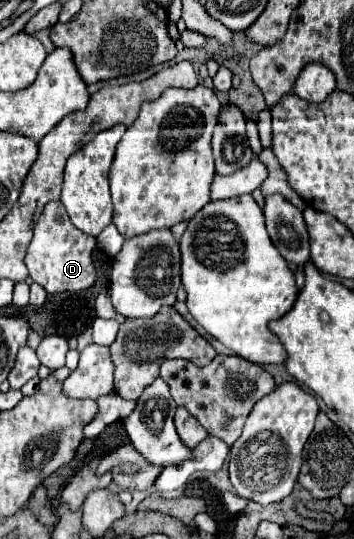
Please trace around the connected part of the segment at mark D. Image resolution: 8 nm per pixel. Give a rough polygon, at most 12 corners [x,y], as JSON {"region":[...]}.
{"region":[[60,201],[44,207],[26,253],[48,293],[96,281],[96,237]]}

